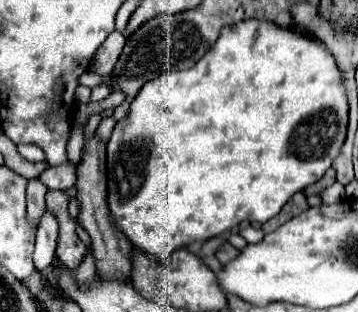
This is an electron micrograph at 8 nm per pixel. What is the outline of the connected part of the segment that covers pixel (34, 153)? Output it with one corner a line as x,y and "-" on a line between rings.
18,145
18,152
20,155
30,162
42,162
45,161
45,155
41,148
36,145

